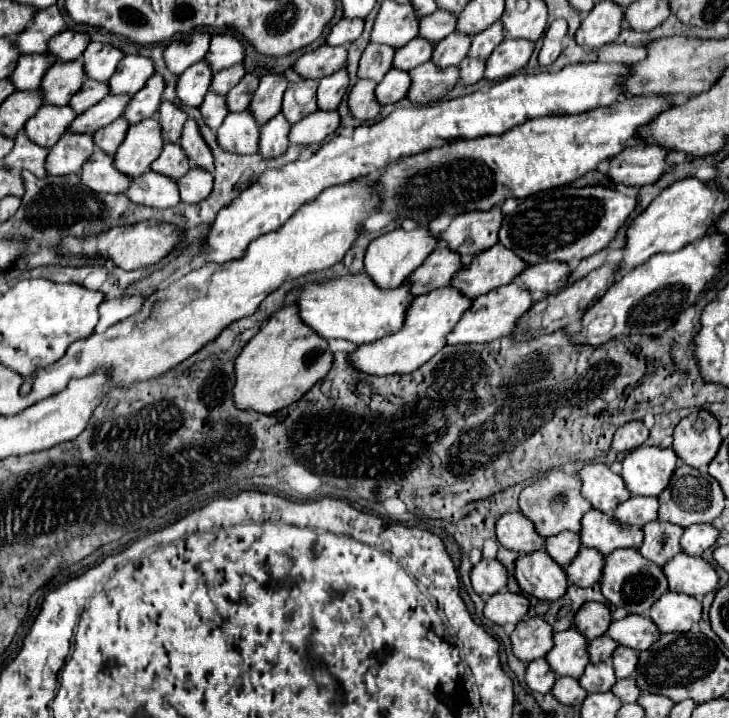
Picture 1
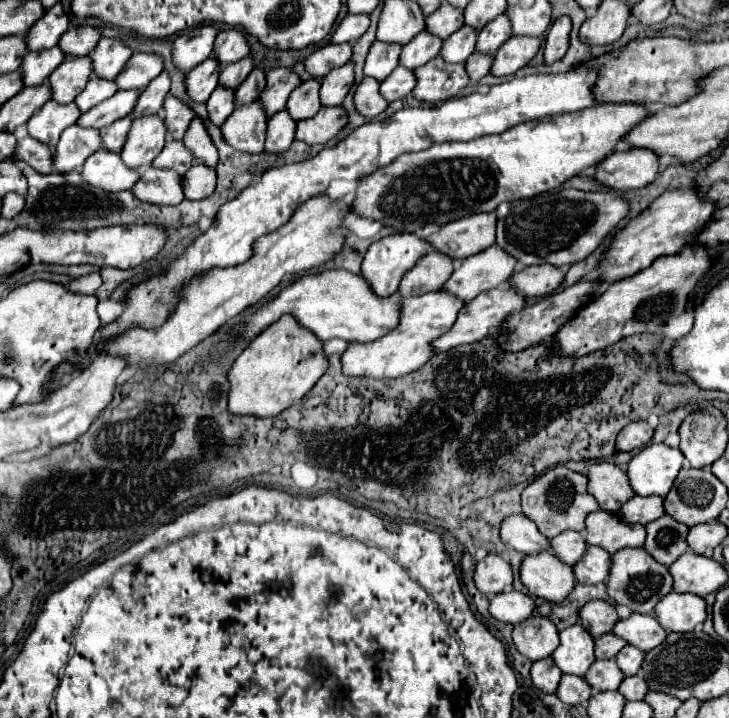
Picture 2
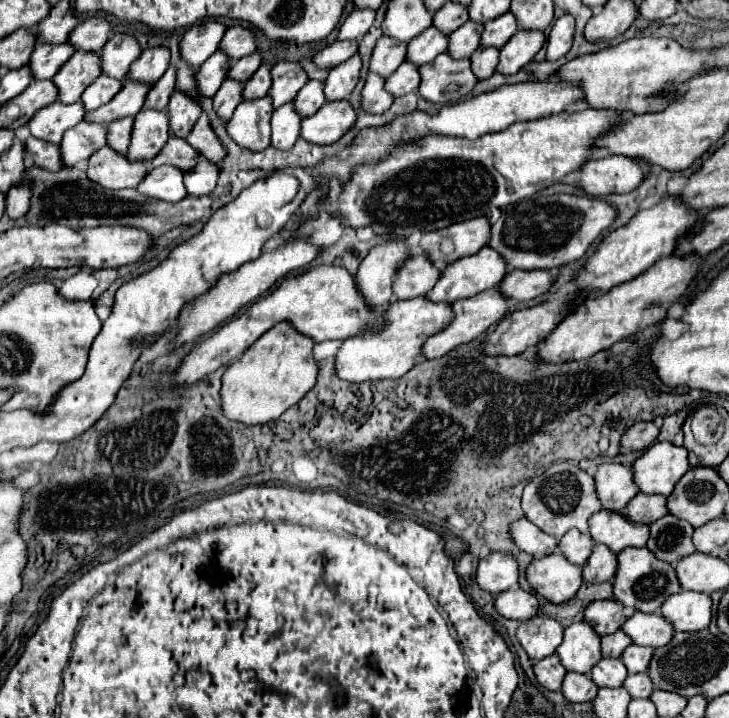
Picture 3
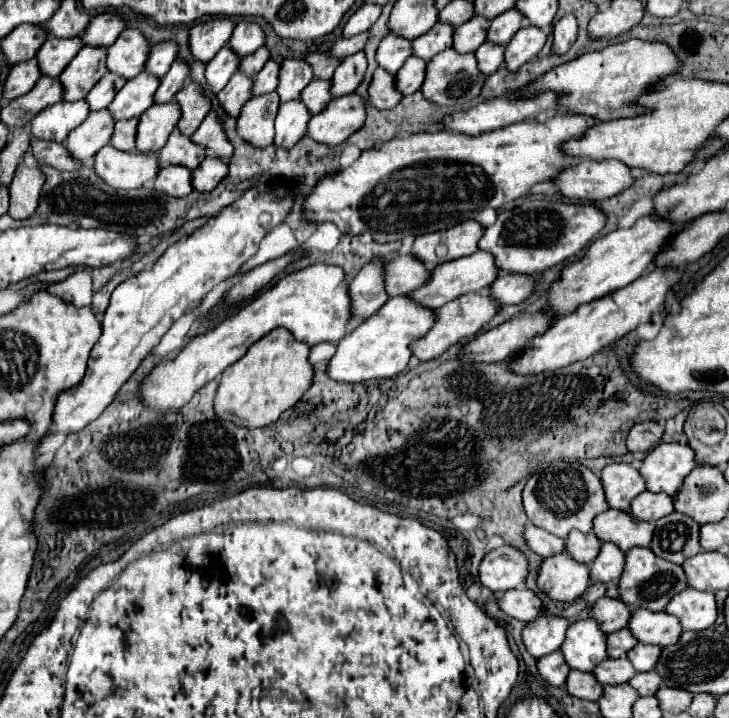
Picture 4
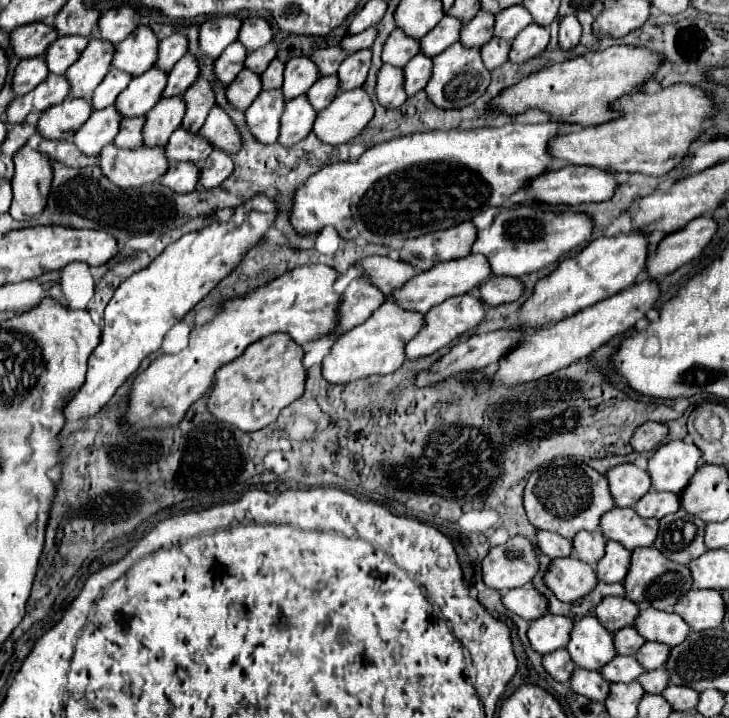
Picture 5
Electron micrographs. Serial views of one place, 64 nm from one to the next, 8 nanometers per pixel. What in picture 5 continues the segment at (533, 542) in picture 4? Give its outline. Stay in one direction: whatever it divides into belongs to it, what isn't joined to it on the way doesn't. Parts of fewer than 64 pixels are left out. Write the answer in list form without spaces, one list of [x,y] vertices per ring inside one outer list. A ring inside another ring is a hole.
[[[536,530],[536,548],[550,558],[572,556],[572,542],[546,530]]]

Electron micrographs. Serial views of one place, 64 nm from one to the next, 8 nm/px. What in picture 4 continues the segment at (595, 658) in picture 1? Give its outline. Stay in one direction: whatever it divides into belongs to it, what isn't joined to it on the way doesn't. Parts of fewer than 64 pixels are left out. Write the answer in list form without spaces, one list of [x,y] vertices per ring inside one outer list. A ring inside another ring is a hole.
[[[622,628],[620,632],[612,632],[606,636],[606,646],[608,646],[608,656],[610,658],[622,658],[626,656],[628,648],[634,648],[638,642],[636,638],[632,638],[632,634]]]

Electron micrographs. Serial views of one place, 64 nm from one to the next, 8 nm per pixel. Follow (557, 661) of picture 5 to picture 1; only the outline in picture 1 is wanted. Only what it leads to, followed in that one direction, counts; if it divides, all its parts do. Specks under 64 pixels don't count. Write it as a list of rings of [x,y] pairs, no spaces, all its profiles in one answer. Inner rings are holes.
[[[538,658],[538,660],[532,660],[528,664],[524,680],[526,680],[526,684],[528,684],[530,690],[546,694],[546,692],[550,692],[552,684],[556,680],[556,674],[548,668],[548,662],[544,658]]]

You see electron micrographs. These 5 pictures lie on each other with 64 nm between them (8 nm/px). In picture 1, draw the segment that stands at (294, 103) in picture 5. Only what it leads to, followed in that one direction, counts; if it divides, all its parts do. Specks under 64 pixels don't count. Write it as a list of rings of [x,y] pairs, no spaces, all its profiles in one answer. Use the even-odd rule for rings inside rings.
[[[274,116],[272,120],[268,120],[268,124],[264,124],[264,128],[260,128],[260,148],[258,154],[262,158],[278,158],[286,152],[288,148],[288,132],[290,126],[284,120],[284,116]]]

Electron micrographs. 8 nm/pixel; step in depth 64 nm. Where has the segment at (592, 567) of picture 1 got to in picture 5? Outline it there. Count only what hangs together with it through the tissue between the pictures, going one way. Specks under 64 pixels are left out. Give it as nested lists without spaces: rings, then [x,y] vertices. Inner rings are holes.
[[[606,542],[606,554],[602,556],[600,564],[596,564],[596,576],[602,582],[622,582],[628,574],[628,560],[630,552],[616,542]]]

